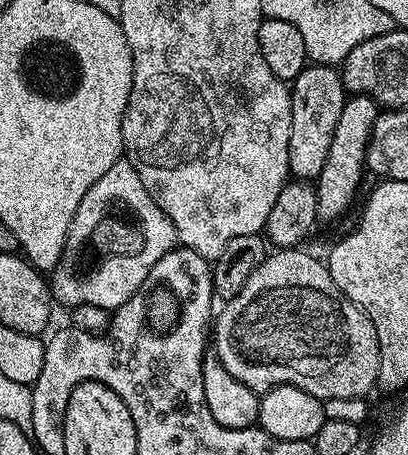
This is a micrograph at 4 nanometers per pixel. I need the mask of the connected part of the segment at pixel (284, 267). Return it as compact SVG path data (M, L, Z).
M285 248L273 251L246 278L246 286L238 290L233 300L219 309L214 320L214 354L242 382L258 394L269 392L283 384L298 386L306 394L314 394L321 402L330 398L367 397L371 388L377 387L380 347L374 322L354 302L350 302L334 286L327 263L315 260L310 253L300 248Z

